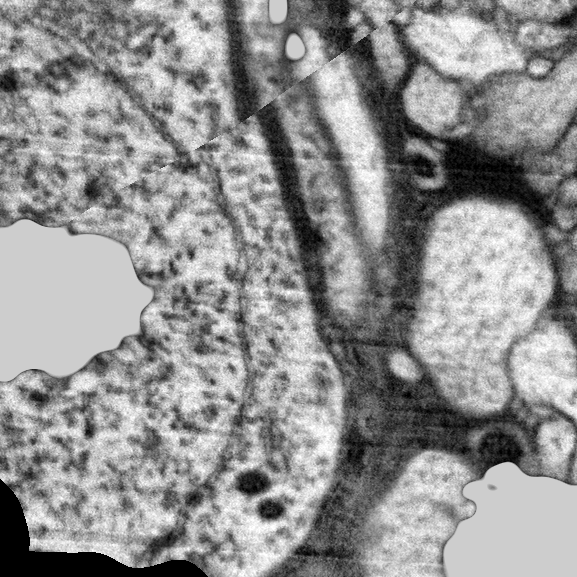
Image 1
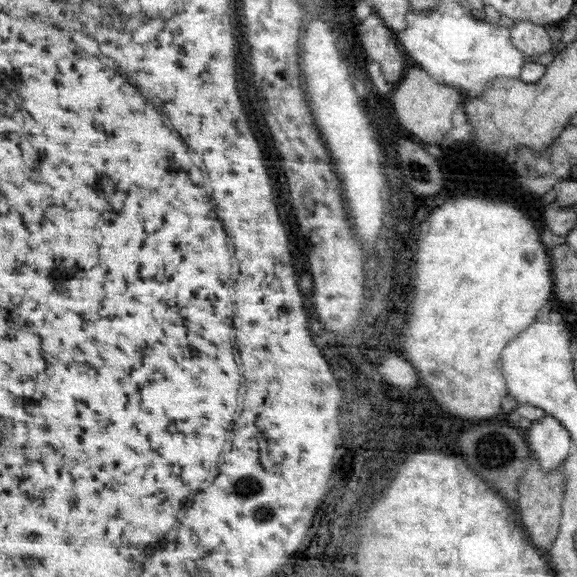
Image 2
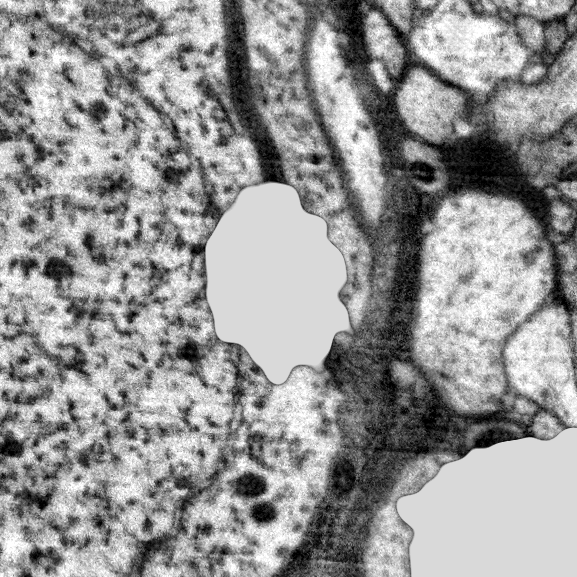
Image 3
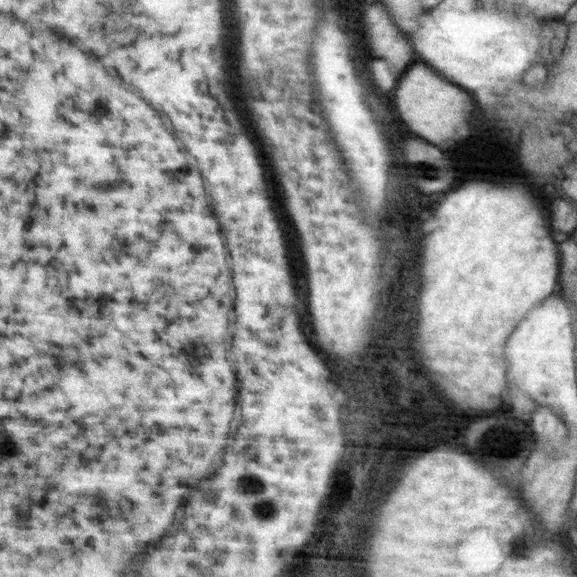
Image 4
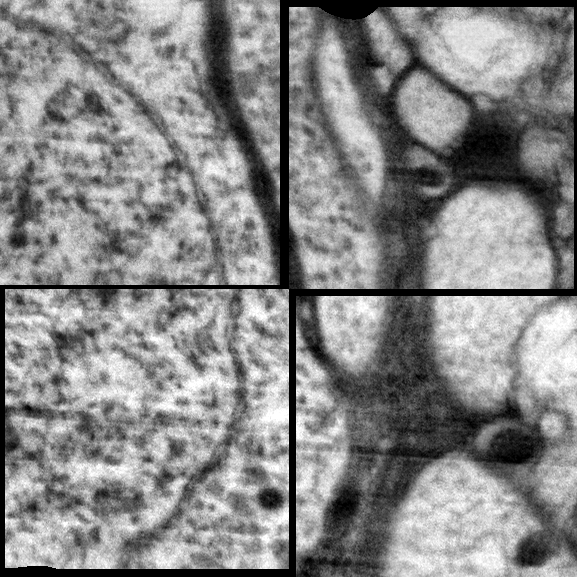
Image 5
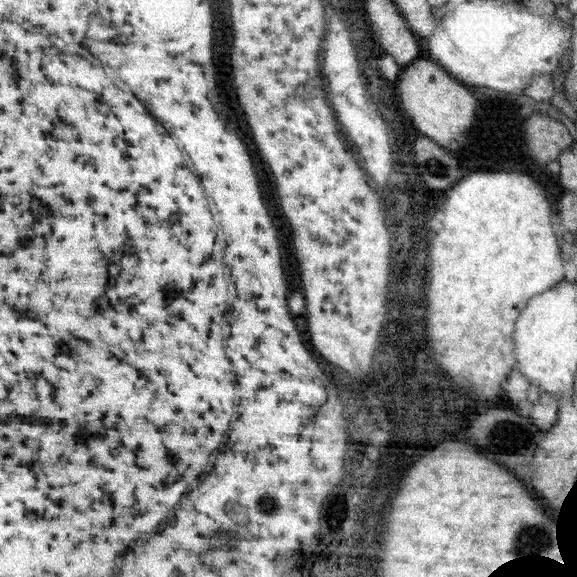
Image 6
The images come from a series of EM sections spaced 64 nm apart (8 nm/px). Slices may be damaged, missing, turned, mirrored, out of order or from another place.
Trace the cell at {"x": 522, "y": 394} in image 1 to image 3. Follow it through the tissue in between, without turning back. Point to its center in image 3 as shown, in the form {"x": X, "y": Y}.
{"x": 541, "y": 364}

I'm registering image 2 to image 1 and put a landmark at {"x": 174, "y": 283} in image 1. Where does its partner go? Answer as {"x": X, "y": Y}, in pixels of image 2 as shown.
{"x": 167, "y": 288}

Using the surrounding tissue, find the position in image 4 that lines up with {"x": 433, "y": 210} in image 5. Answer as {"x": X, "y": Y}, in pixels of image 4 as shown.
{"x": 436, "y": 203}

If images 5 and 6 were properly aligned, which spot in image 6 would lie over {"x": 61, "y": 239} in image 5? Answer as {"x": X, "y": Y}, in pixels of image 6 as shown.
{"x": 70, "y": 243}

